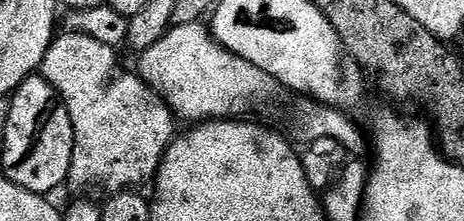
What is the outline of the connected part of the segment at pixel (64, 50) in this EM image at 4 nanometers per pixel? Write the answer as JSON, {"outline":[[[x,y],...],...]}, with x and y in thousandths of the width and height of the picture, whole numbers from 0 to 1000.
{"outline":[[[134,158],[119,163],[116,186],[108,204],[108,222],[99,235],[99,262],[91,276],[91,308],[86,344],[103,376],[112,376],[112,394],[127,430],[134,434],[136,466],[147,484],[147,520],[155,538],[155,575],[159,579],[159,679],[155,683],[155,756],[151,760],[151,792],[147,805],[147,855],[155,869],[168,873],[159,882],[185,882],[192,855],[237,855],[235,864],[272,864],[282,846],[306,846],[315,814],[321,824],[325,805],[338,787],[341,760],[349,751],[349,706],[358,697],[360,670],[366,656],[371,624],[377,615],[371,516],[356,471],[338,466],[323,493],[323,511],[272,511],[287,484],[295,457],[306,457],[319,425],[319,389],[304,344],[291,339],[287,326],[272,330],[265,348],[246,348],[246,308],[254,294],[254,258],[248,208],[226,204],[216,195],[216,176],[198,176],[183,158],[149,158],[151,167],[134,167]]]}

